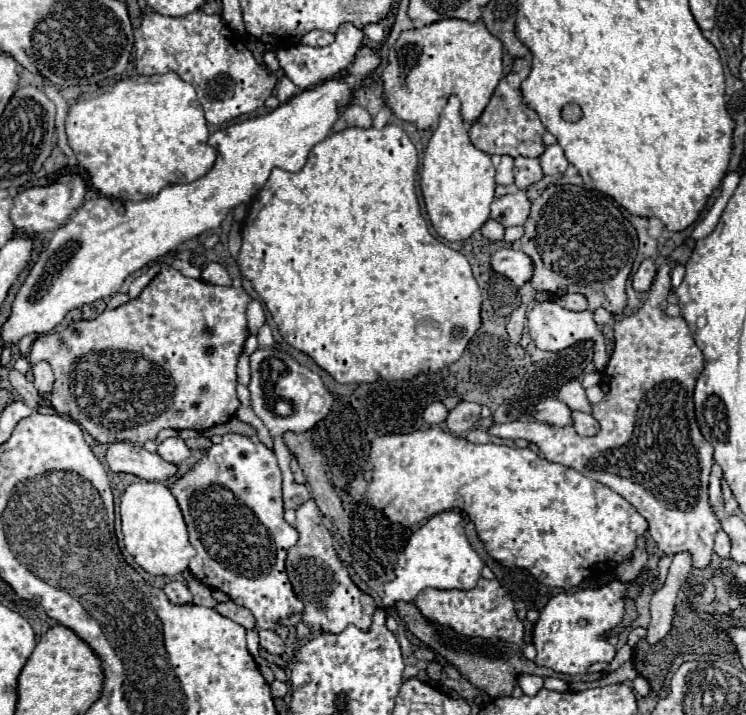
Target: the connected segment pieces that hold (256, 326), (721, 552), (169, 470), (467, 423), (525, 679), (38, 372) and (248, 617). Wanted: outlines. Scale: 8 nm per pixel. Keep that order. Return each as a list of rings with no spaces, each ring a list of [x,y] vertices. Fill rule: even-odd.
[[[252,300],[250,304],[248,304],[248,326],[250,326],[250,332],[252,334],[258,334],[258,330],[266,324],[266,318],[264,318],[264,310],[262,310],[262,306],[260,306],[260,302],[256,302],[256,300]]]
[[[720,530],[716,534],[716,544],[714,544],[714,552],[720,556],[720,558],[730,558],[730,536]]]
[[[114,442],[106,452],[106,460],[110,470],[128,472],[142,480],[166,482],[176,476],[178,466],[162,460],[156,452],[144,450],[140,444],[132,442]]]
[[[458,402],[458,406],[448,416],[448,430],[452,434],[466,434],[480,420],[480,410],[482,410],[480,404]]]
[[[526,674],[526,676],[520,676],[520,678],[518,678],[518,686],[522,688],[522,692],[524,692],[526,696],[534,696],[534,694],[544,686],[544,680],[542,680],[540,676],[530,676],[530,674]]]
[[[38,362],[34,368],[32,368],[32,374],[34,374],[34,386],[40,394],[50,394],[52,392],[52,384],[54,384],[54,374],[52,374],[52,368],[48,362]]]
[[[230,600],[230,602],[224,602],[224,604],[218,604],[218,606],[216,606],[216,610],[218,610],[222,616],[226,616],[226,618],[234,620],[236,624],[244,626],[246,630],[256,628],[256,620],[254,620],[252,612],[250,612],[248,608],[242,608],[242,606],[234,604],[232,600]]]

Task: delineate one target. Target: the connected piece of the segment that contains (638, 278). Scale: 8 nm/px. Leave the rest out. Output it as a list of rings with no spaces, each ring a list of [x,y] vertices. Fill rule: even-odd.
[[[644,260],[638,268],[638,272],[634,274],[632,278],[632,286],[636,292],[646,292],[650,290],[652,282],[654,282],[654,276],[656,276],[656,264],[652,260]]]

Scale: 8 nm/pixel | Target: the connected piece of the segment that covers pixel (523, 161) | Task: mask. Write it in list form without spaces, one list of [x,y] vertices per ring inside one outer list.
[[[518,156],[514,160],[514,172],[516,172],[514,184],[520,190],[528,188],[530,184],[536,184],[544,176],[542,168],[540,168],[540,160],[536,160],[536,158],[522,158],[522,156]]]

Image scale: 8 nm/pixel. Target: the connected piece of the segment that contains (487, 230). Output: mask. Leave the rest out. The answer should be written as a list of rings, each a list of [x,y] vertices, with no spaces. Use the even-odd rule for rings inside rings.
[[[488,220],[482,228],[482,234],[488,238],[488,240],[502,240],[504,238],[504,226],[500,224],[500,222],[496,222],[496,220]]]

